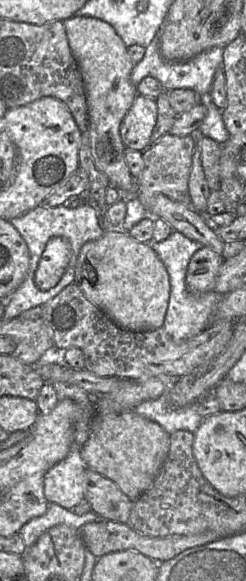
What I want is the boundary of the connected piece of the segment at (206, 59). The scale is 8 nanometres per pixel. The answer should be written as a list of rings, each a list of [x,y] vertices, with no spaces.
[[[160,36],[153,38],[146,47],[145,55],[132,69],[130,79],[136,86],[144,77],[152,76],[162,85],[164,91],[173,89],[191,89],[200,96],[210,96],[212,82],[216,70],[223,65],[224,48],[214,47],[202,51],[193,58],[184,62],[170,62],[165,60],[160,53]]]

